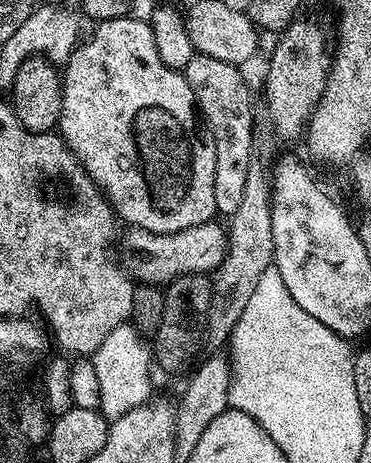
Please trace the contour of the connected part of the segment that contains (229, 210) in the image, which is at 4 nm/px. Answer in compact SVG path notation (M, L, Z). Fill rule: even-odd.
M197 54L184 69L188 86L192 86L194 102L214 145L216 178L212 182L212 194L216 198L216 213L222 218L236 214L244 198L248 166L254 157L256 100L250 97L250 84L242 77L242 72L243 69L237 64Z

